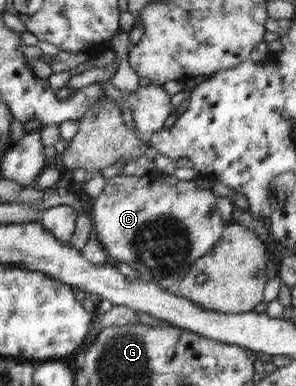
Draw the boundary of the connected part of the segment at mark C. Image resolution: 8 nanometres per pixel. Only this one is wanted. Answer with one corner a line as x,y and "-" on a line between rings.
152,170
144,176
124,173
106,179
103,192
91,206
93,235
106,248
112,263
126,263
139,273
145,283
157,283
169,293
177,293
179,283
188,274
192,264
208,254
225,232
225,220
217,210
217,196
210,189
199,188
195,181
179,180
174,174

